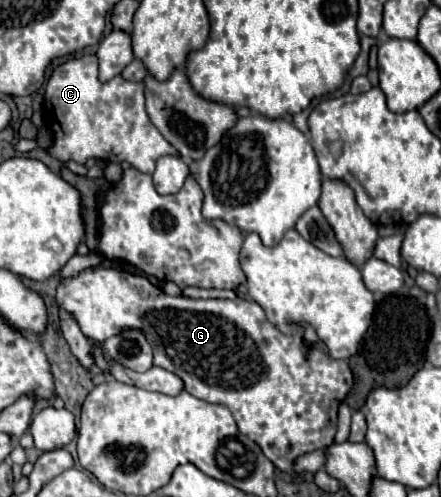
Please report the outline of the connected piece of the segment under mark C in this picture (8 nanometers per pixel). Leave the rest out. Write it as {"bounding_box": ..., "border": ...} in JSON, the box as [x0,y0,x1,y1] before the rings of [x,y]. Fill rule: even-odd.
{"bounding_box":[43,54,179,174],"border":[[[85,54],[81,58],[69,58],[63,64],[57,64],[47,80],[45,94],[43,94],[43,112],[49,128],[55,134],[53,146],[47,150],[53,158],[61,162],[79,162],[85,164],[89,158],[105,160],[105,162],[129,162],[139,172],[151,174],[155,170],[157,158],[165,154],[179,156],[179,152],[161,136],[161,132],[155,128],[155,124],[149,120],[149,114],[145,110],[145,82],[131,82],[123,76],[115,76],[109,82],[101,82],[97,78],[97,56]]]}

